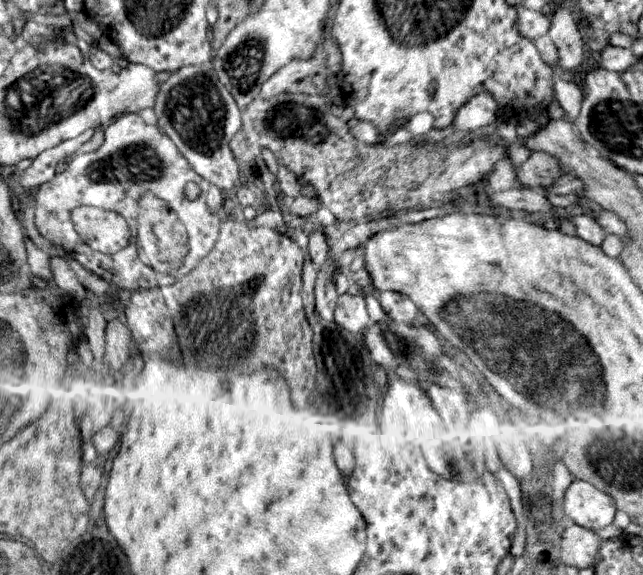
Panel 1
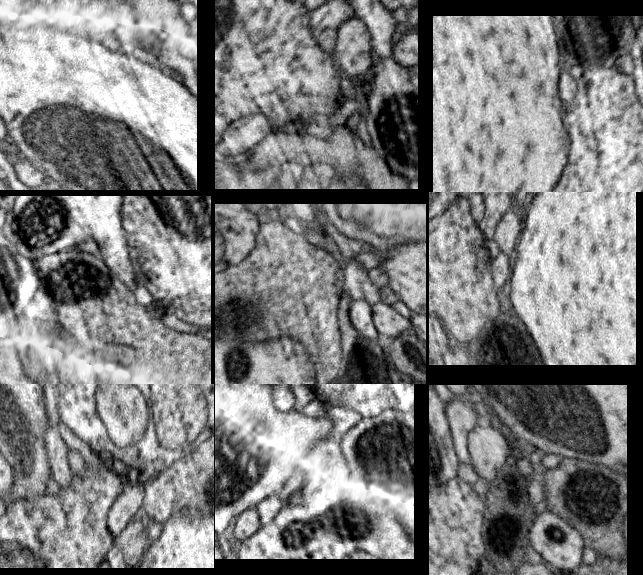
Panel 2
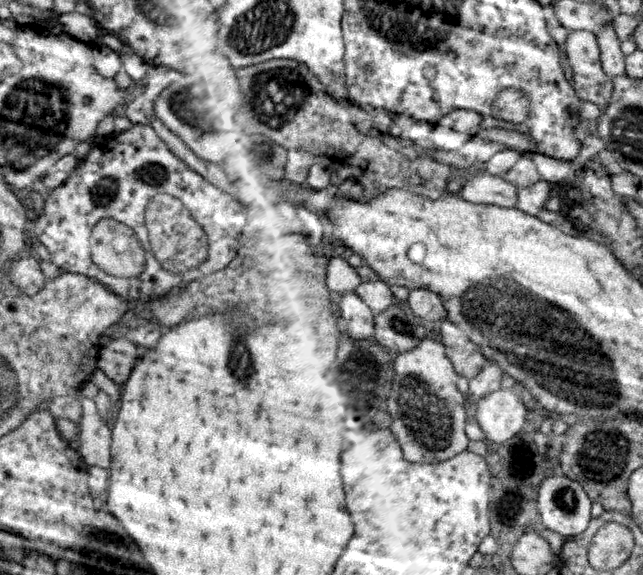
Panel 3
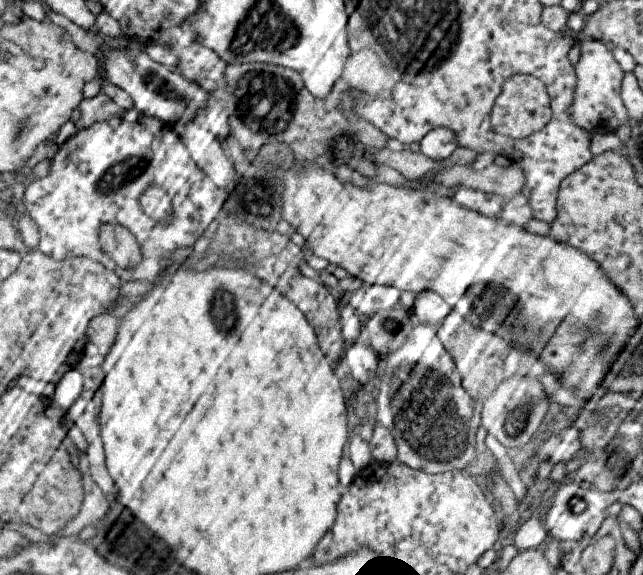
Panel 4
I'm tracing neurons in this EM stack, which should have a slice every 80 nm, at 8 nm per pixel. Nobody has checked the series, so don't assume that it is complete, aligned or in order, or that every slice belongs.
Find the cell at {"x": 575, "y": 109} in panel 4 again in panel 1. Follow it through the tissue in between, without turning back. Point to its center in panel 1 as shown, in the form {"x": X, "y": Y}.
{"x": 563, "y": 29}

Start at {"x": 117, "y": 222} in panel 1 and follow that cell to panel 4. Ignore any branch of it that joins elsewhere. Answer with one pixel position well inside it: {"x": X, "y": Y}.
{"x": 122, "y": 247}

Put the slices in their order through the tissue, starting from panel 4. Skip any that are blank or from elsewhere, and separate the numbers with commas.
4, 3, 2, 1

